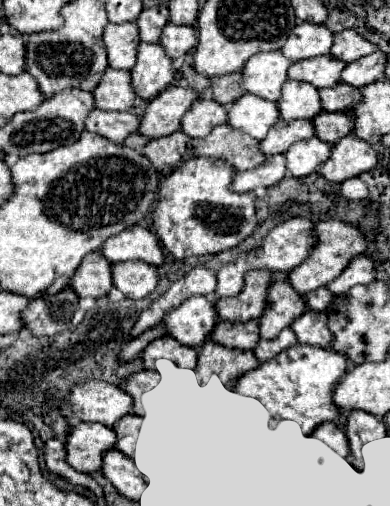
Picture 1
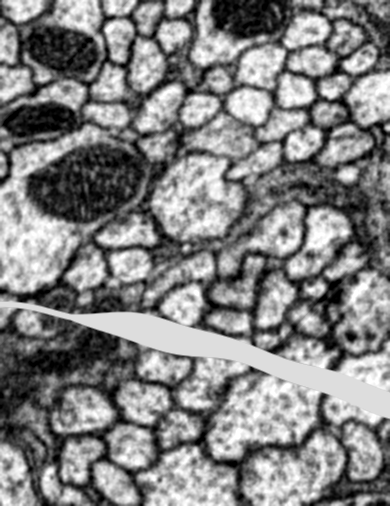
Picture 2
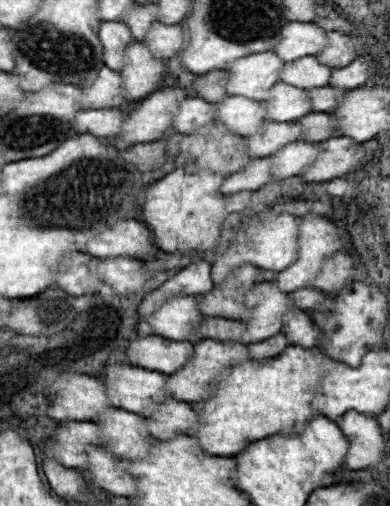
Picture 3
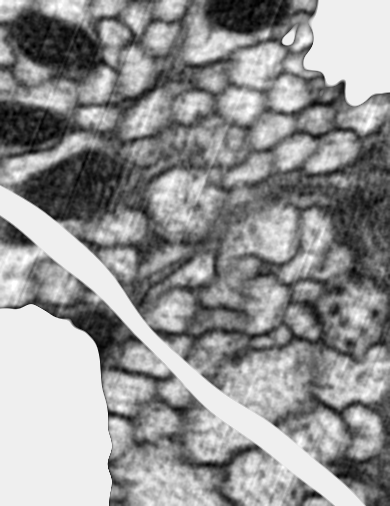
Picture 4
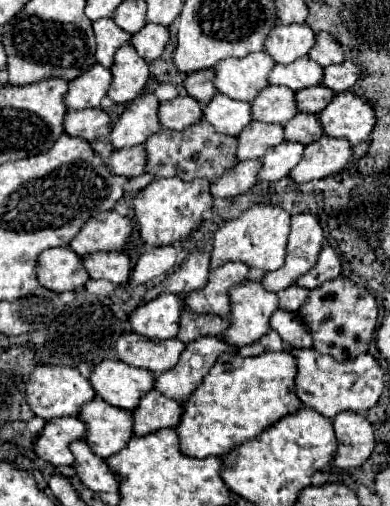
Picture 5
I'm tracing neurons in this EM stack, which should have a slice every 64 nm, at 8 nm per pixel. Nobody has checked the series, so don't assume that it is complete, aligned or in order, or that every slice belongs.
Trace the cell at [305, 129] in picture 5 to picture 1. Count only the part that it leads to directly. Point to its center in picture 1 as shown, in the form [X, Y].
[330, 127]

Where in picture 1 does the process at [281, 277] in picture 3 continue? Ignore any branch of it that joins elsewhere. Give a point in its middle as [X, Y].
[336, 243]

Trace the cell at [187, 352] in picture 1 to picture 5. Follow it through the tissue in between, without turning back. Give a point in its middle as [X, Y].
[158, 357]

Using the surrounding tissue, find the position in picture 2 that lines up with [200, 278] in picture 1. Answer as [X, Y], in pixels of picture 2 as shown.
[203, 264]

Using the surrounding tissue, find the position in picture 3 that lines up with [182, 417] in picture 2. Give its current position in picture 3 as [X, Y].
[184, 408]

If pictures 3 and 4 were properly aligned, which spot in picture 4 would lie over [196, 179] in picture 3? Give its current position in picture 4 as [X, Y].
[202, 171]

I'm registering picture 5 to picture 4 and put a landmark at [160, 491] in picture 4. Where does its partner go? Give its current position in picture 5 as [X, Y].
[166, 484]

